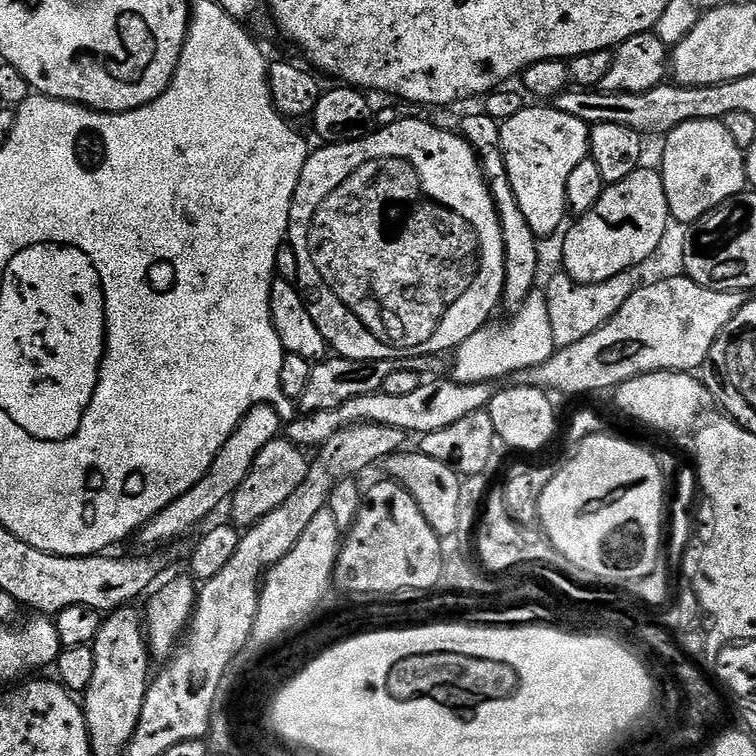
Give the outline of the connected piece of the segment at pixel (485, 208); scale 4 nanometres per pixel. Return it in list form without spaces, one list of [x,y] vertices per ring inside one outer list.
[[[396,120],[393,124],[388,124],[385,128],[377,127],[375,130],[363,136],[361,140],[351,140],[345,144],[324,144],[320,149],[313,151],[308,157],[306,166],[300,175],[300,181],[296,187],[296,193],[292,199],[292,209],[288,219],[287,243],[294,250],[298,258],[298,287],[304,293],[304,300],[308,303],[310,318],[314,318],[318,330],[322,330],[322,338],[326,338],[329,349],[335,355],[345,356],[347,360],[408,360],[412,356],[434,356],[437,354],[451,353],[459,345],[470,338],[475,331],[487,325],[493,319],[492,311],[496,308],[496,303],[501,303],[504,295],[504,243],[500,233],[500,217],[496,215],[496,207],[492,201],[492,195],[488,192],[488,187],[484,181],[484,175],[480,172],[480,164],[476,160],[475,150],[468,145],[467,140],[455,131],[447,132],[444,128],[435,128],[432,124],[427,124],[424,120]]]

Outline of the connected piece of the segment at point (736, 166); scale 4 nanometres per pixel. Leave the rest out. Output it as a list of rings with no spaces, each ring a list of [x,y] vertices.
[[[722,120],[686,122],[666,136],[662,175],[666,186],[668,214],[683,226],[691,225],[731,196],[745,191],[745,153],[727,132]]]

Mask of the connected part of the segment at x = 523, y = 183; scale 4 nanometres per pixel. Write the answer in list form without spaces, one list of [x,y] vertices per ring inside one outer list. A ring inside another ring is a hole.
[[[525,106],[521,112],[514,114],[514,118],[501,123],[500,149],[506,158],[506,174],[510,178],[514,198],[518,198],[518,210],[522,210],[532,233],[544,238],[561,231],[560,223],[568,208],[566,182],[578,167],[578,162],[590,156],[590,125],[553,106],[536,107],[540,108]]]

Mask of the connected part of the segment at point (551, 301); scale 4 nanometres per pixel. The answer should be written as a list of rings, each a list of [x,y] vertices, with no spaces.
[[[558,272],[546,285],[545,293],[548,313],[557,349],[566,348],[587,334],[592,334],[622,308],[626,299],[636,287],[634,276],[629,272],[615,275],[606,282],[592,284],[576,284],[565,272]]]

